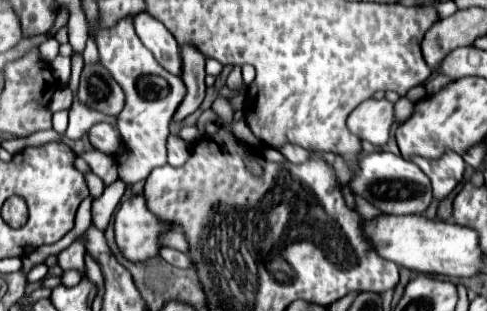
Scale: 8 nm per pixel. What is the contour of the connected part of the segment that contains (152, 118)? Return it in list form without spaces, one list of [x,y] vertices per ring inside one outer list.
[[[131,17],[121,19],[111,29],[95,29],[97,45],[99,45],[99,59],[111,71],[115,81],[125,91],[125,107],[117,115],[117,127],[123,135],[123,141],[129,149],[129,159],[119,167],[119,179],[125,183],[137,183],[147,179],[147,175],[167,163],[167,135],[169,123],[179,107],[181,99],[185,97],[185,85],[181,77],[171,75],[165,71],[151,51],[141,43],[135,29],[131,27]]]

